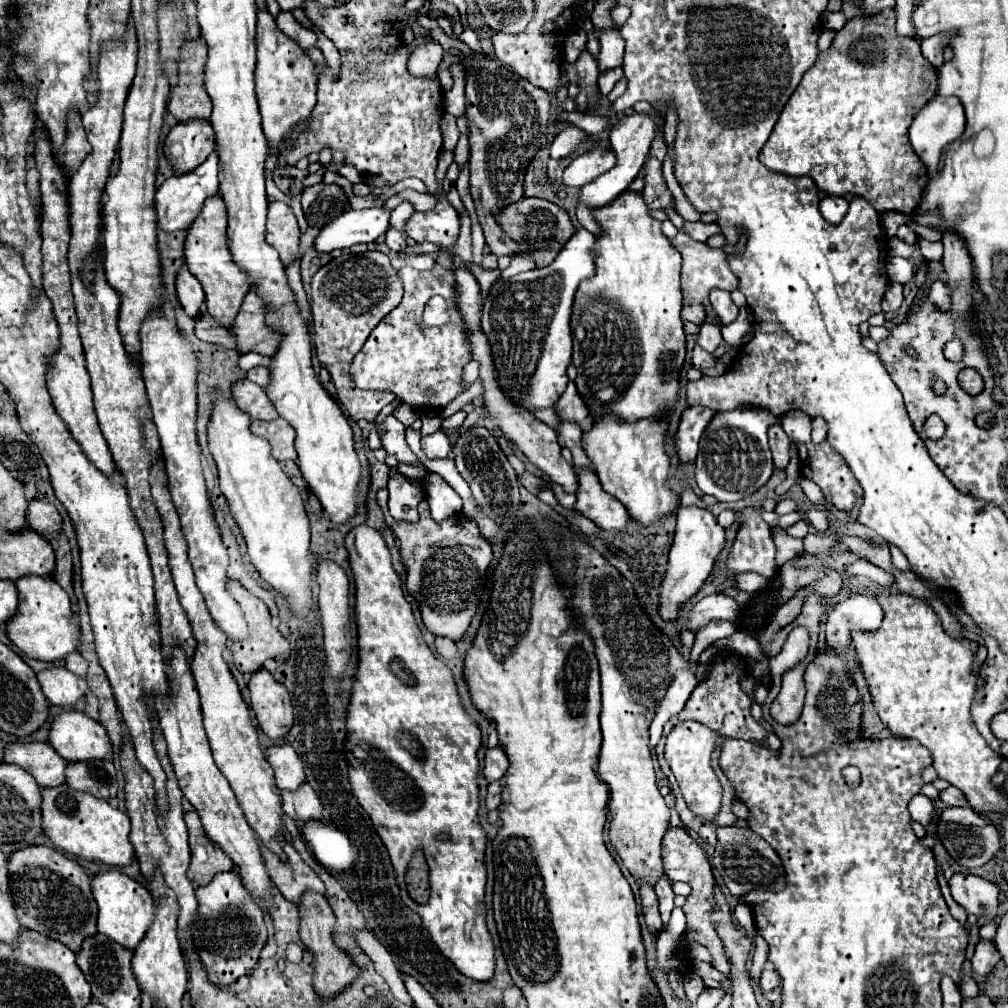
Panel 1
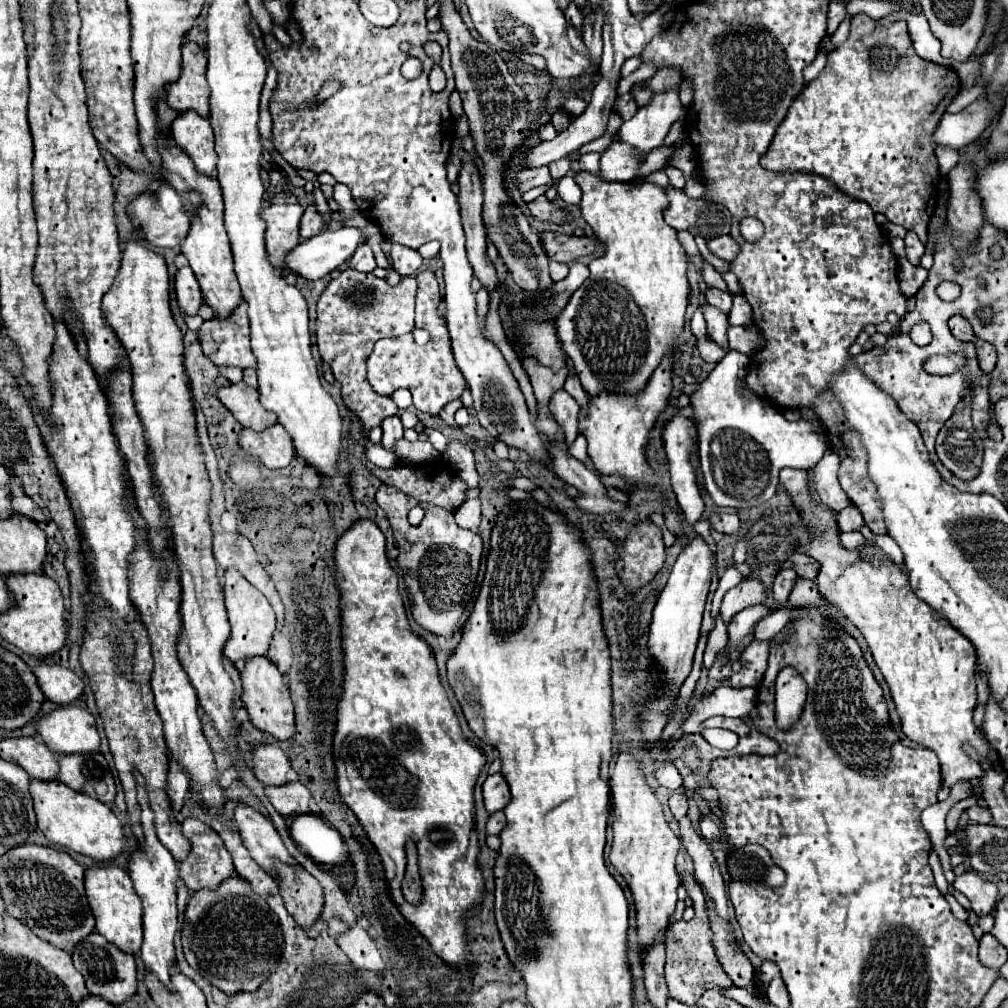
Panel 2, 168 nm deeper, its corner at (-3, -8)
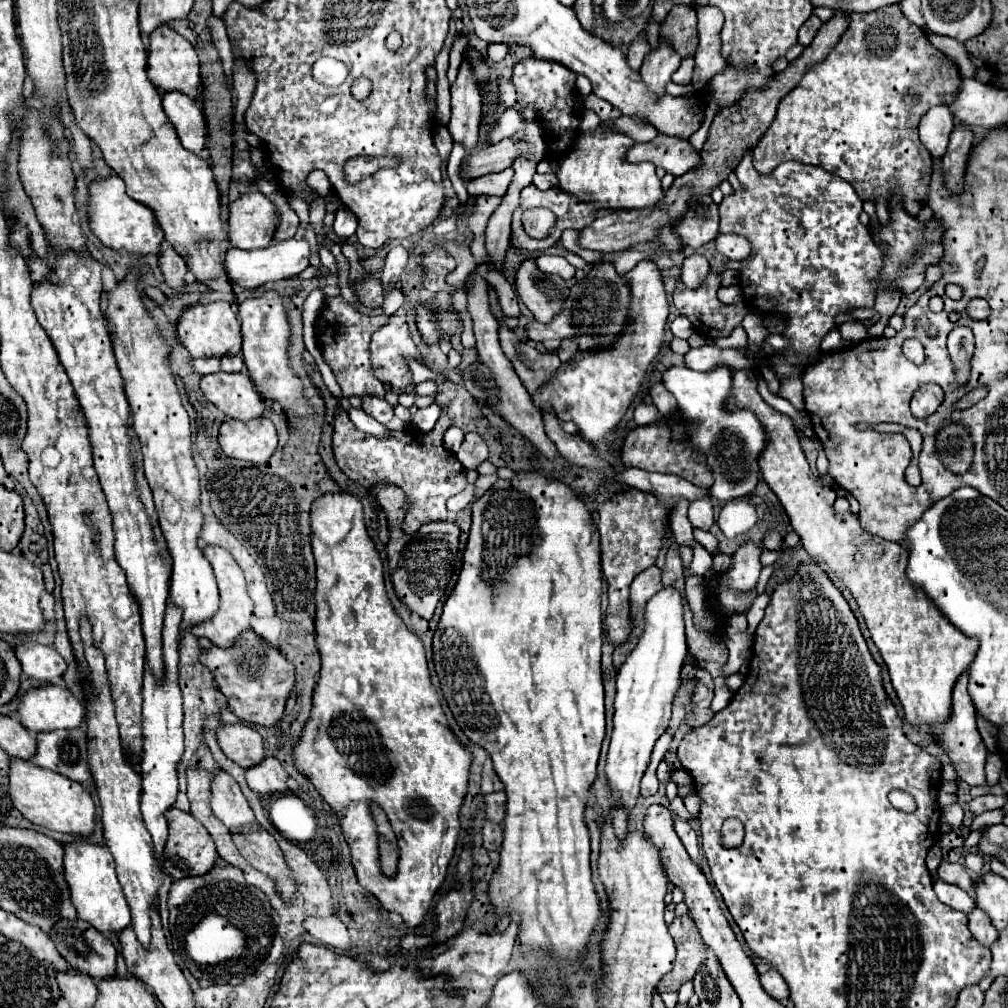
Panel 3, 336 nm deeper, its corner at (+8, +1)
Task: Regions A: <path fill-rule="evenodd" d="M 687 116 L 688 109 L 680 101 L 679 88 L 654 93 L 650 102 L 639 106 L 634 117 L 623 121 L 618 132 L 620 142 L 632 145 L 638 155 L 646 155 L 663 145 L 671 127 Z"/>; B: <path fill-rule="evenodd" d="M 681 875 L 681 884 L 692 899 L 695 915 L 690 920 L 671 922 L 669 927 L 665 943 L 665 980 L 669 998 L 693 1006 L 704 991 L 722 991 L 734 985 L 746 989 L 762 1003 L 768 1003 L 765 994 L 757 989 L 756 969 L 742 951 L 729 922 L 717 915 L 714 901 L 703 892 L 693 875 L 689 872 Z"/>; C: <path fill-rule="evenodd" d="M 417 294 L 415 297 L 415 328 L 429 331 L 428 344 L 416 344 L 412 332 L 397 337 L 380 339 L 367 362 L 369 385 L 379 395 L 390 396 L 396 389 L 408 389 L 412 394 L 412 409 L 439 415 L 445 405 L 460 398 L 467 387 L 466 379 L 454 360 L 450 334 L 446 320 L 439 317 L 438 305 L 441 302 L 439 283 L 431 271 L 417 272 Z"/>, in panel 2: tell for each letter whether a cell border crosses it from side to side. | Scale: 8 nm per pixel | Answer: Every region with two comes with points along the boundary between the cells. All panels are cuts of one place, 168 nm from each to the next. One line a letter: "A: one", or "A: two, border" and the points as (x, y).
A: one
B: two, border (703, 892), (715, 956), (733, 984)
C: one

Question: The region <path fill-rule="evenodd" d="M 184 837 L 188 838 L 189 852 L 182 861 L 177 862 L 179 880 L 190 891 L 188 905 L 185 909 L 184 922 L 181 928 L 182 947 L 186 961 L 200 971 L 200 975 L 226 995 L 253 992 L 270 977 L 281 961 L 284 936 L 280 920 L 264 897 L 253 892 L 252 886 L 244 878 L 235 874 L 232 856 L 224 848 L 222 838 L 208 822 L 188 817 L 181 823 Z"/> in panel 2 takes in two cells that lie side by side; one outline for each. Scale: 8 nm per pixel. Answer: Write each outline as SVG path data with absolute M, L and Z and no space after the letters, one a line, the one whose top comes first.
M188 817L181 823L181 830L184 837L188 838L189 852L182 861L177 862L179 880L184 883L190 893L200 889L216 889L222 881L235 875L232 856L224 848L222 838L208 822L203 823L199 819Z
M235 874L220 883L216 889L204 888L190 894L181 928L182 947L186 961L200 971L200 975L226 995L253 992L270 977L281 961L284 936L280 920L264 897L253 892L252 886L244 878Z

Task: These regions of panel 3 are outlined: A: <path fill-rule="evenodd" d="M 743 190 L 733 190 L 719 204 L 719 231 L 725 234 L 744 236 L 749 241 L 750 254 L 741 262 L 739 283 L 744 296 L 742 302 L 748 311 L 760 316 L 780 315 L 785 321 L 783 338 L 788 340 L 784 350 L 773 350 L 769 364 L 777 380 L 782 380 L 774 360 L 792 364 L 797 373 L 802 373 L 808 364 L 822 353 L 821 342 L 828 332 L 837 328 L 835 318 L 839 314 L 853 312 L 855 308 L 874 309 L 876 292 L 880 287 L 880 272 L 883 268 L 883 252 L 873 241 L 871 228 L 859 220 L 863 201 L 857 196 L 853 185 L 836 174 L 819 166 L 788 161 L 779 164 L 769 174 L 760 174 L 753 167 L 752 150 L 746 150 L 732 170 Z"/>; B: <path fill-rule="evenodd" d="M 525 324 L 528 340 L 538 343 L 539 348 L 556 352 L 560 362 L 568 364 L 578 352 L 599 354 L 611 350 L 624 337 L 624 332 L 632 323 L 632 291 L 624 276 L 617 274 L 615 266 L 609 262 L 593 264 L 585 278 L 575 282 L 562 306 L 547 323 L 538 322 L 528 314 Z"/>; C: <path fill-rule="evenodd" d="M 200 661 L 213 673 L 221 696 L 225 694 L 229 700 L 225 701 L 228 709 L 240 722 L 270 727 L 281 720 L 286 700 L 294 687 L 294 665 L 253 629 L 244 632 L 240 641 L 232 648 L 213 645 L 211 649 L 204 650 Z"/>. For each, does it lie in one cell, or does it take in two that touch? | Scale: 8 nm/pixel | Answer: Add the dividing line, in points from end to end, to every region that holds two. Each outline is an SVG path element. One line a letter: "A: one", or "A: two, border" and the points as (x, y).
A: one
B: two, border (578, 350), (576, 344), (567, 338), (556, 351)
C: one

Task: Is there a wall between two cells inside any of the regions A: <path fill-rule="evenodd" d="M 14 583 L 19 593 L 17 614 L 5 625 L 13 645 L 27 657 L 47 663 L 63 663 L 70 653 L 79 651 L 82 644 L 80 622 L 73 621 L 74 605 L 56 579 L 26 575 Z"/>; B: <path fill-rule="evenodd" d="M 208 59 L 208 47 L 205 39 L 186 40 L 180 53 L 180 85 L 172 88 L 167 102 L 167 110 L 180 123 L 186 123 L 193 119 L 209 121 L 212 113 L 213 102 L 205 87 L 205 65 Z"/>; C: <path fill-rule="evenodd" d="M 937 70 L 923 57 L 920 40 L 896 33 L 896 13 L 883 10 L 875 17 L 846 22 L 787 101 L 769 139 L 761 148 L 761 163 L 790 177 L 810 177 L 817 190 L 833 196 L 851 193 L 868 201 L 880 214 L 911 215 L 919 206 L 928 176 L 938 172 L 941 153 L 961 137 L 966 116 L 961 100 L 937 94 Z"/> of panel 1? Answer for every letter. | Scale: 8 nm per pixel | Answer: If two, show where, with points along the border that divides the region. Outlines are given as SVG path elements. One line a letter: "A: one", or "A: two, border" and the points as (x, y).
A: one
B: one
C: two, border (936, 94), (913, 116), (907, 130), (910, 145), (929, 174)

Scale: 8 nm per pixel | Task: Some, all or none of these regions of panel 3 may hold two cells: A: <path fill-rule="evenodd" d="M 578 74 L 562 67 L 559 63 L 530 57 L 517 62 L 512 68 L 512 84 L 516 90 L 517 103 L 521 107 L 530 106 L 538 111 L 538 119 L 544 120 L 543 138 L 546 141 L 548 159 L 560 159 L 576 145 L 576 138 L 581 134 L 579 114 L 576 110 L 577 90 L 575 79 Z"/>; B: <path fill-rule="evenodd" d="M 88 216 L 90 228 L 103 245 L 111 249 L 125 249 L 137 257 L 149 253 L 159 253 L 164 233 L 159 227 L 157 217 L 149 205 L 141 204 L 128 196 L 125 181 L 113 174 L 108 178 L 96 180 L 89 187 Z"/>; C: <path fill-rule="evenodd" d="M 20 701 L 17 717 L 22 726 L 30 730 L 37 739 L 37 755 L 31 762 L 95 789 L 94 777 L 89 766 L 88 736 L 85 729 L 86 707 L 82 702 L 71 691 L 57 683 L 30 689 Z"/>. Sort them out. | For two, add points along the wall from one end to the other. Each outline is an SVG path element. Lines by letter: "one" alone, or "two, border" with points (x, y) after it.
A: one
B: one
C: two, border (84, 726), (76, 727), (73, 730), (41, 731), (35, 735)

